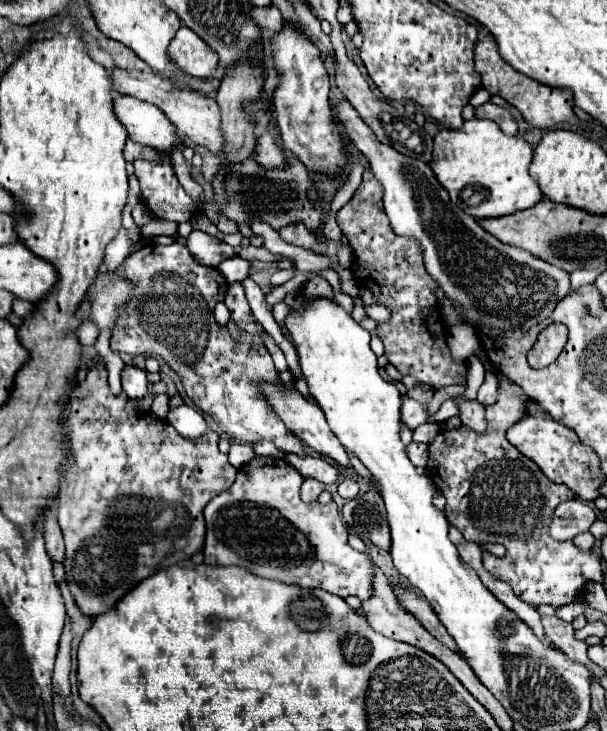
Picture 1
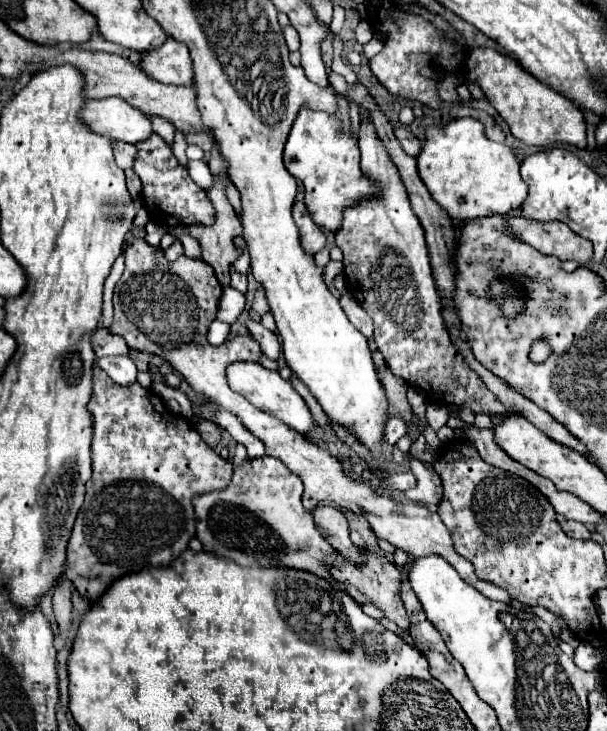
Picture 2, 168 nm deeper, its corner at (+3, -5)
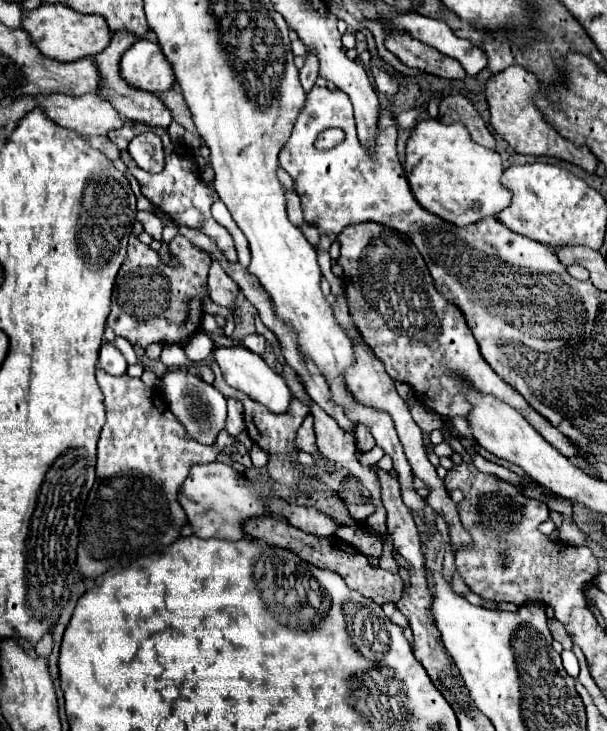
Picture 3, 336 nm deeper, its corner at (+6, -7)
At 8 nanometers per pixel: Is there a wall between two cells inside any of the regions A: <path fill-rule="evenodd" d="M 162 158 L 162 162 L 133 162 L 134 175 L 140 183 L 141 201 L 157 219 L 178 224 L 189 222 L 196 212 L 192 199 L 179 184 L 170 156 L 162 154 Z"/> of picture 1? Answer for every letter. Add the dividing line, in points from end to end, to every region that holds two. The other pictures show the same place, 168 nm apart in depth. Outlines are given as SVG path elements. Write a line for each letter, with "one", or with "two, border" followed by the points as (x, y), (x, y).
A: one

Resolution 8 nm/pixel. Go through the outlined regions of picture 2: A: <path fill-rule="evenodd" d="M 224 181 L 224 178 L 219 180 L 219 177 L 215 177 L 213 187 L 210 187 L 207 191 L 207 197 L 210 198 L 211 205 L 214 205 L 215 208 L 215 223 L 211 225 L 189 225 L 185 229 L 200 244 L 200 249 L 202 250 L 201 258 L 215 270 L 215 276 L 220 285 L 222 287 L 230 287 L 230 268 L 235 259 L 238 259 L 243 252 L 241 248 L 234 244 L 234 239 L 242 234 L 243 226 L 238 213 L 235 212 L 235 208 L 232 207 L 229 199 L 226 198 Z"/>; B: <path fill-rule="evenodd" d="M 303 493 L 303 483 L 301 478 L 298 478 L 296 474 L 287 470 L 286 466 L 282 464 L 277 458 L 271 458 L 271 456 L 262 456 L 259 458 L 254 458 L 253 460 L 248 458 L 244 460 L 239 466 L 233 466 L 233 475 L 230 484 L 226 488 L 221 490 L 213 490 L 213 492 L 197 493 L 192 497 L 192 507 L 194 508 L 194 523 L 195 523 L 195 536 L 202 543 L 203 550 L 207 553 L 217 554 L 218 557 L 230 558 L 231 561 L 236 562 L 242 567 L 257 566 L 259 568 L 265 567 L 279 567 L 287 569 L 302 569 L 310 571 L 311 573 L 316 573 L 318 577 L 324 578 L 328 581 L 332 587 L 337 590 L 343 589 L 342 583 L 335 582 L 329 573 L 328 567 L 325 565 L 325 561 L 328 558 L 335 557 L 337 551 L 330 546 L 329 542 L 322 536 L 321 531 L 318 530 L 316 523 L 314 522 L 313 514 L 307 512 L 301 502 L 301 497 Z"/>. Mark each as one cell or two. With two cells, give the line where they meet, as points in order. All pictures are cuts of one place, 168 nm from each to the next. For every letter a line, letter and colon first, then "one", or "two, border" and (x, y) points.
A: one
B: one

